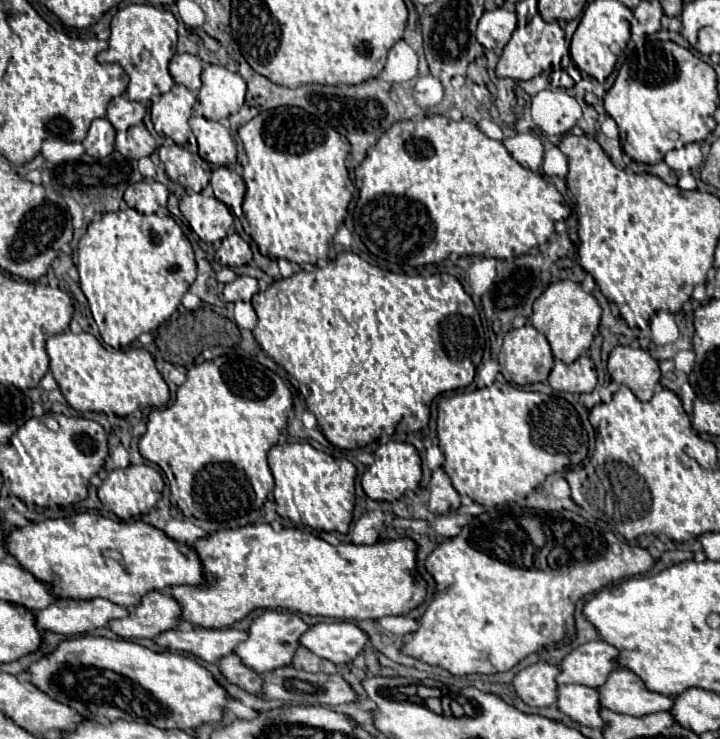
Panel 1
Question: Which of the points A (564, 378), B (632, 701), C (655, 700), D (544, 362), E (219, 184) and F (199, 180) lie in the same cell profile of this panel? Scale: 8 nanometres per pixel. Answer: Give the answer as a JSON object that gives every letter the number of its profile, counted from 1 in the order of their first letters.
{"A":1,"B":2,"C":2,"D":3,"E":4,"F":5}

